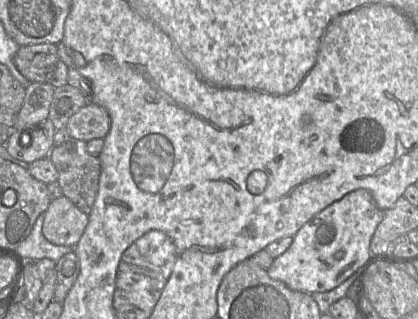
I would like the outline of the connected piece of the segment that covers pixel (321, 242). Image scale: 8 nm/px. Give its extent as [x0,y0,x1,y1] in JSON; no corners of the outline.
[267,189,384,294]

